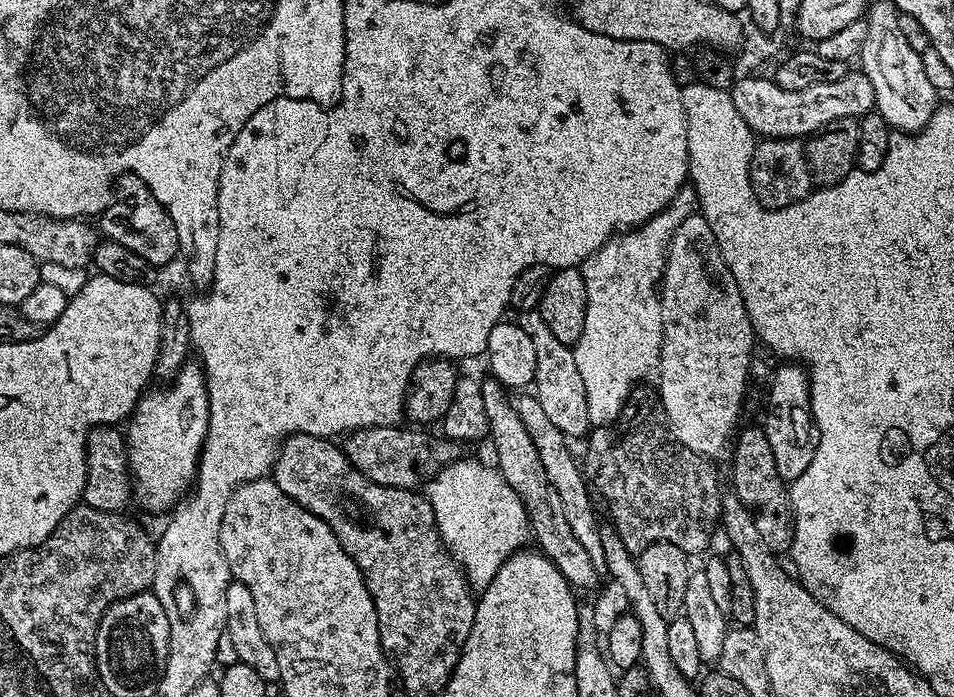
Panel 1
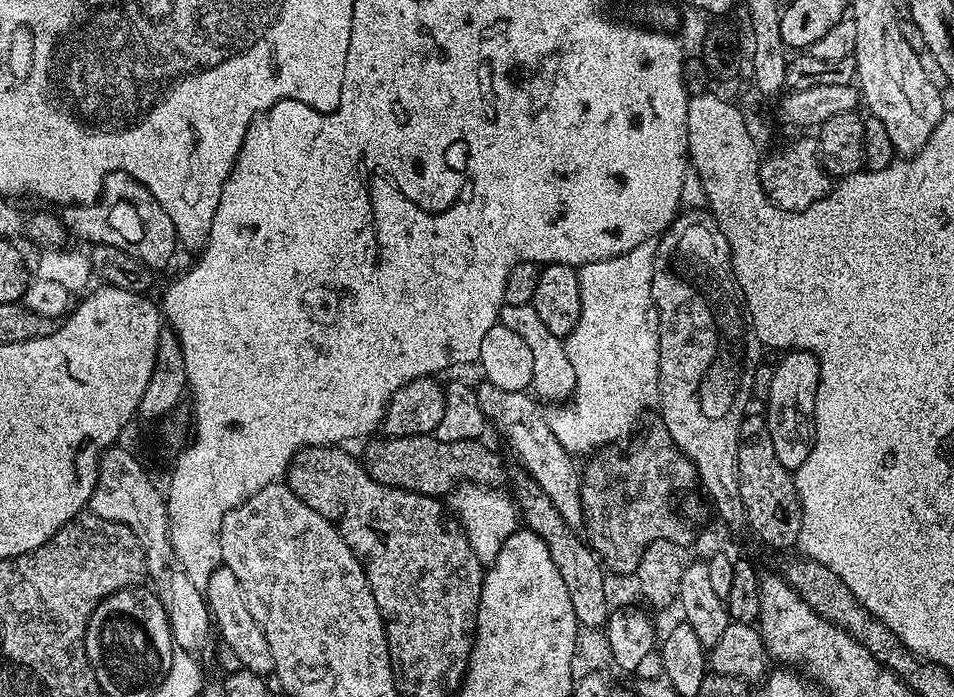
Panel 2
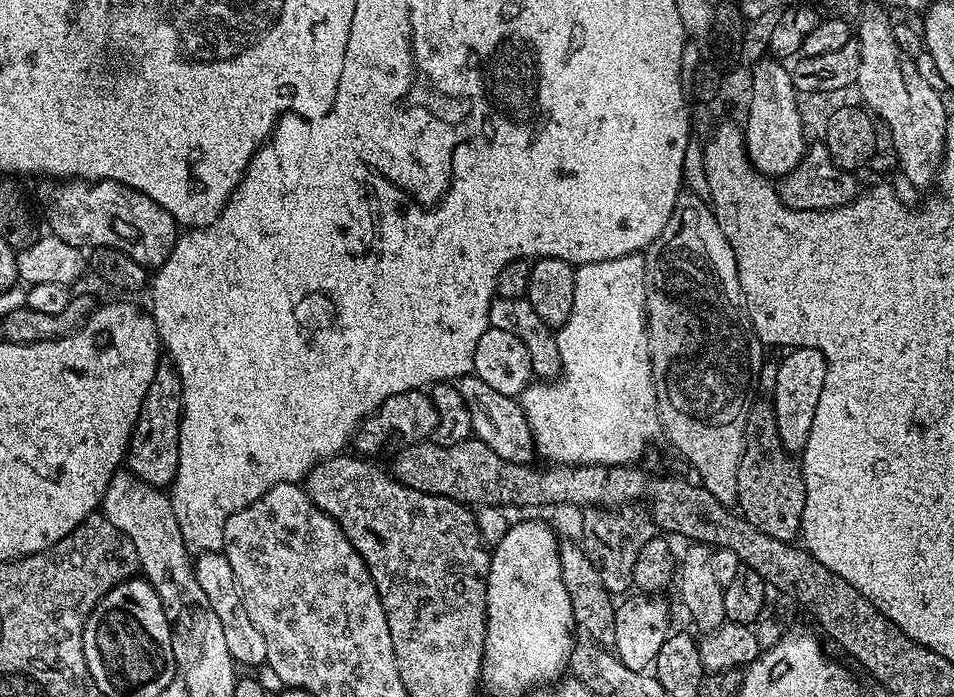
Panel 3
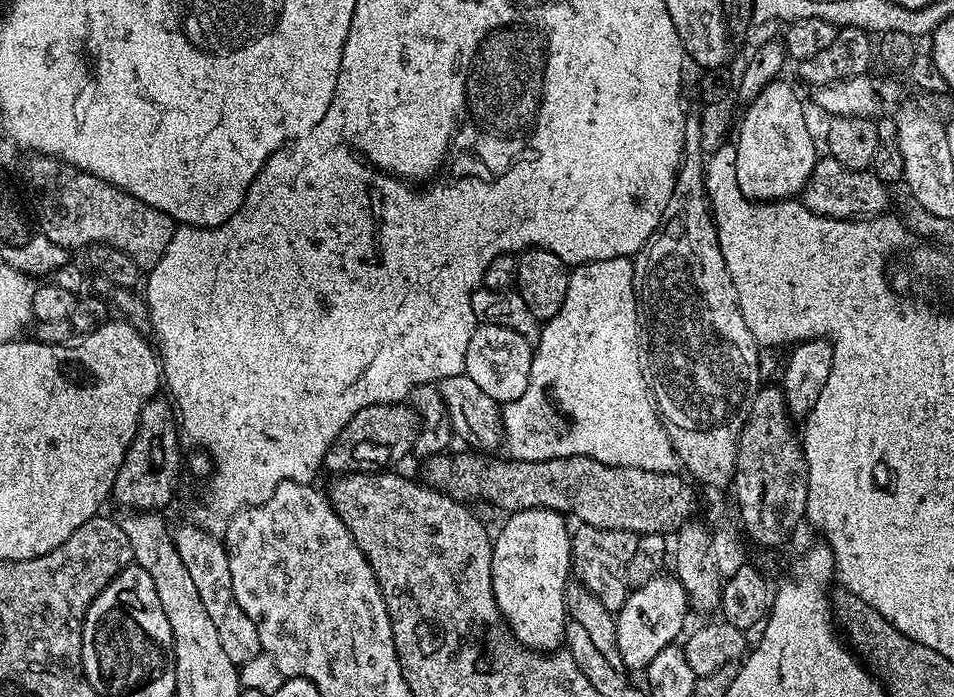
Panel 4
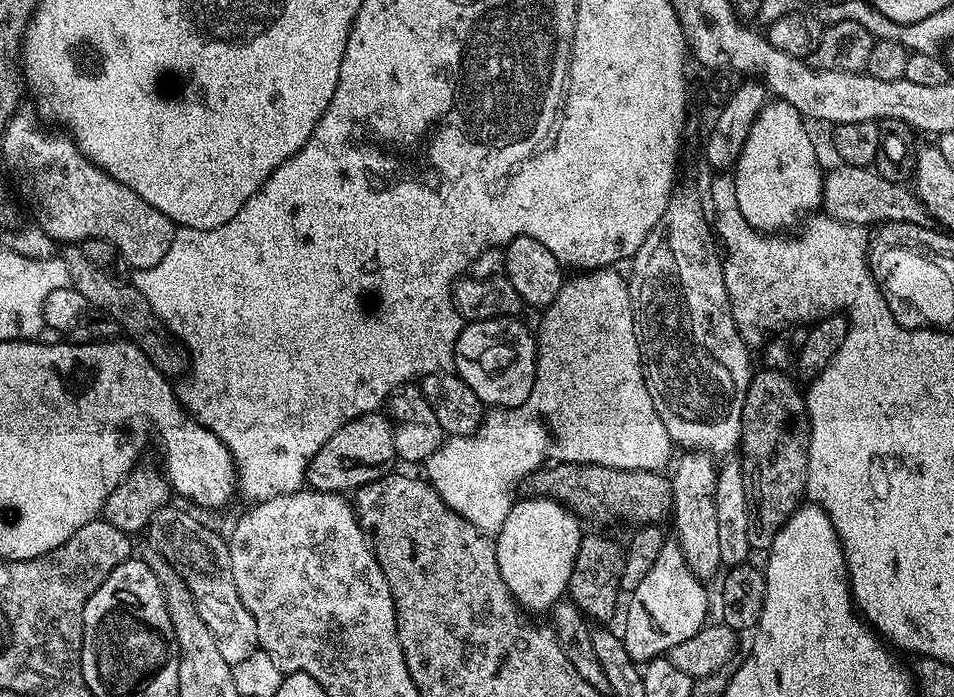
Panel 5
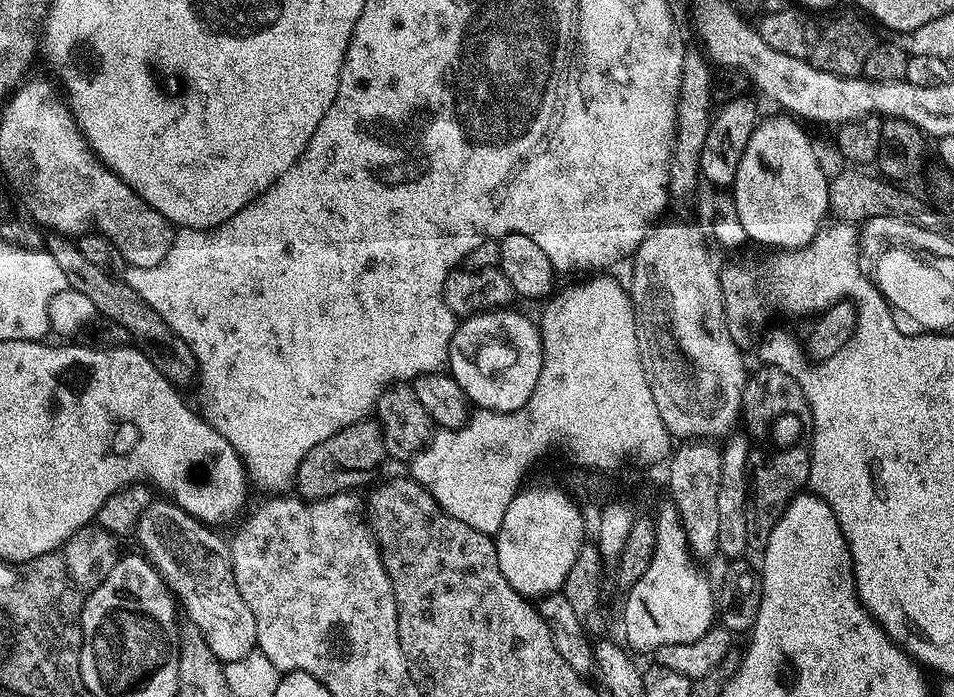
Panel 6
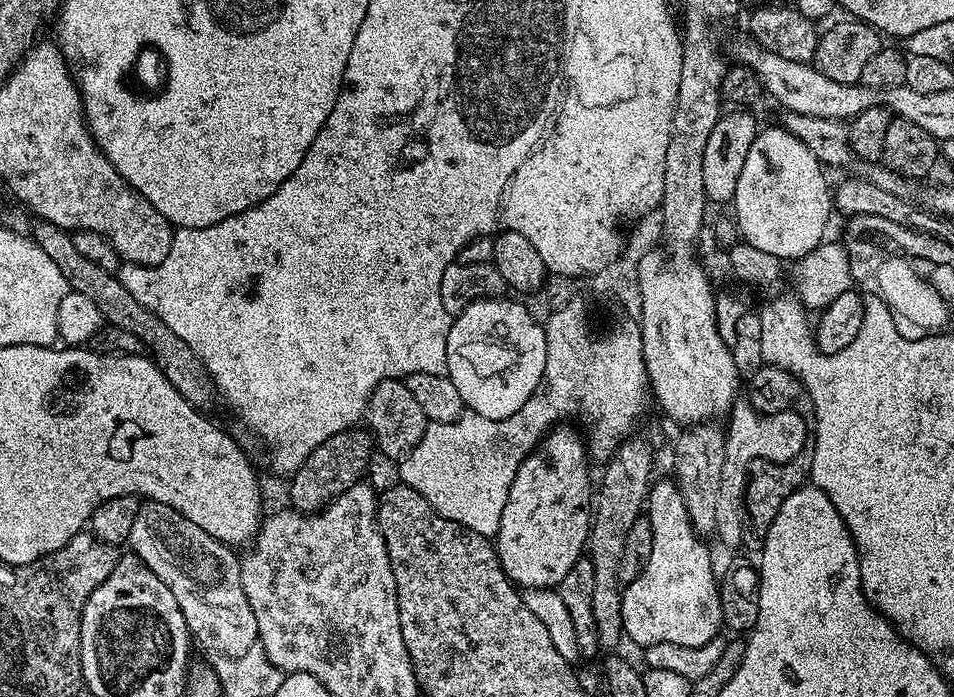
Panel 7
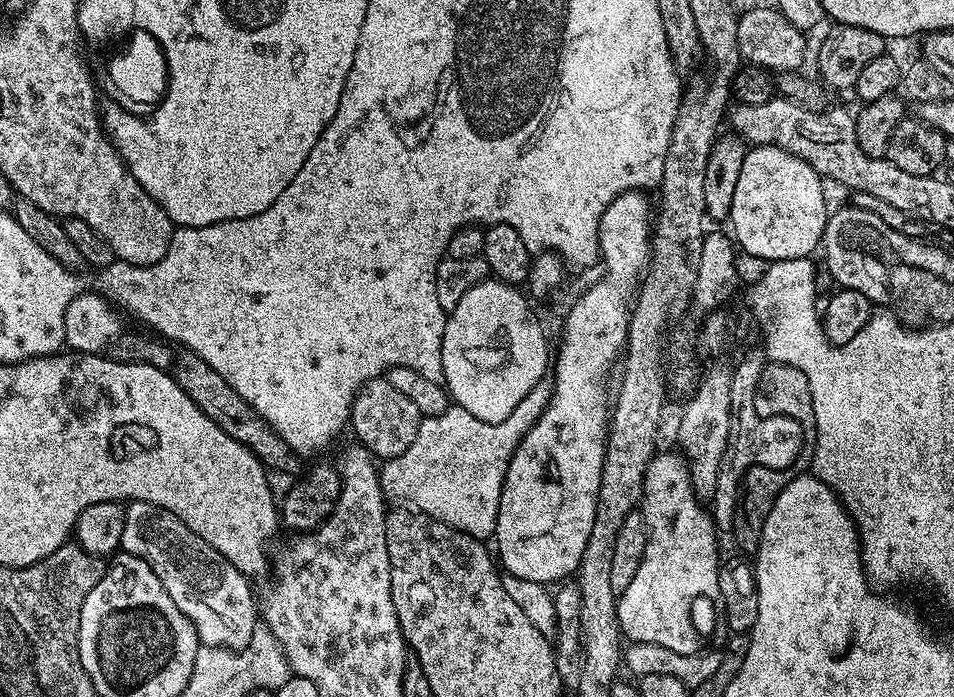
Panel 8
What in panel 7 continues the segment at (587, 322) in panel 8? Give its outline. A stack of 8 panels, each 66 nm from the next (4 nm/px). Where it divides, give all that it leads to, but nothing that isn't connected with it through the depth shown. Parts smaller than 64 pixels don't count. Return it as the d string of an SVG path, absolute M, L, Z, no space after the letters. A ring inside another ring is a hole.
M556 426L537 444L536 449L518 466L514 482L508 491L508 501L502 510L500 529L496 531L494 543L500 564L508 579L521 589L556 588L570 566L582 559L588 542L588 529L592 527L594 511L594 480L588 477L590 453L586 440L572 428Z

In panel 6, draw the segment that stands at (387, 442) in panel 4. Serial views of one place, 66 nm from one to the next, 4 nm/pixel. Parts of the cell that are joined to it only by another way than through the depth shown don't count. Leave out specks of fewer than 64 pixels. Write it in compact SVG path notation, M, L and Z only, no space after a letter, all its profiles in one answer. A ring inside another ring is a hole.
M372 418L362 419L346 426L346 430L338 430L338 434L330 434L326 442L318 442L318 446L314 446L314 450L302 458L294 481L295 495L309 502L359 489L359 484L366 483L383 460L386 460L386 453L379 424Z

